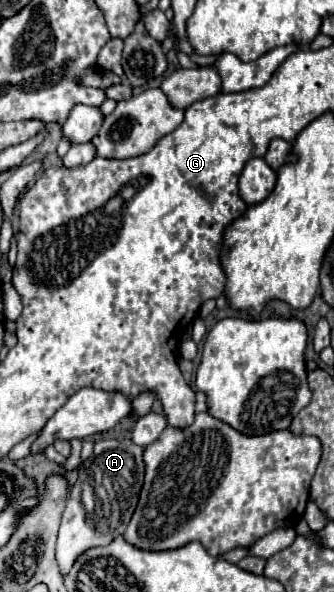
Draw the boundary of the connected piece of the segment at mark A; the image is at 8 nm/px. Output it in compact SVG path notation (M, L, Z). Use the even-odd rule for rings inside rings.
M129 438L99 440L93 454L81 464L79 480L71 488L67 508L63 512L59 538L57 538L57 562L61 574L67 574L75 558L93 546L107 546L115 536L121 536L137 508L139 490L143 488L143 448L135 446ZM83 488L93 490L93 502L83 500Z

